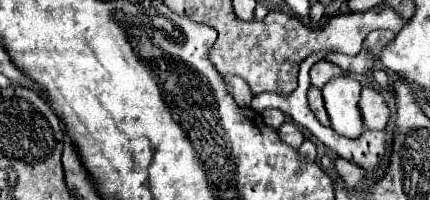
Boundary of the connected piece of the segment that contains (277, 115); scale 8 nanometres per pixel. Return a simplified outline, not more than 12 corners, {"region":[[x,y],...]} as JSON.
{"region":[[265,109],[263,119],[271,127],[285,123],[279,109]]}

